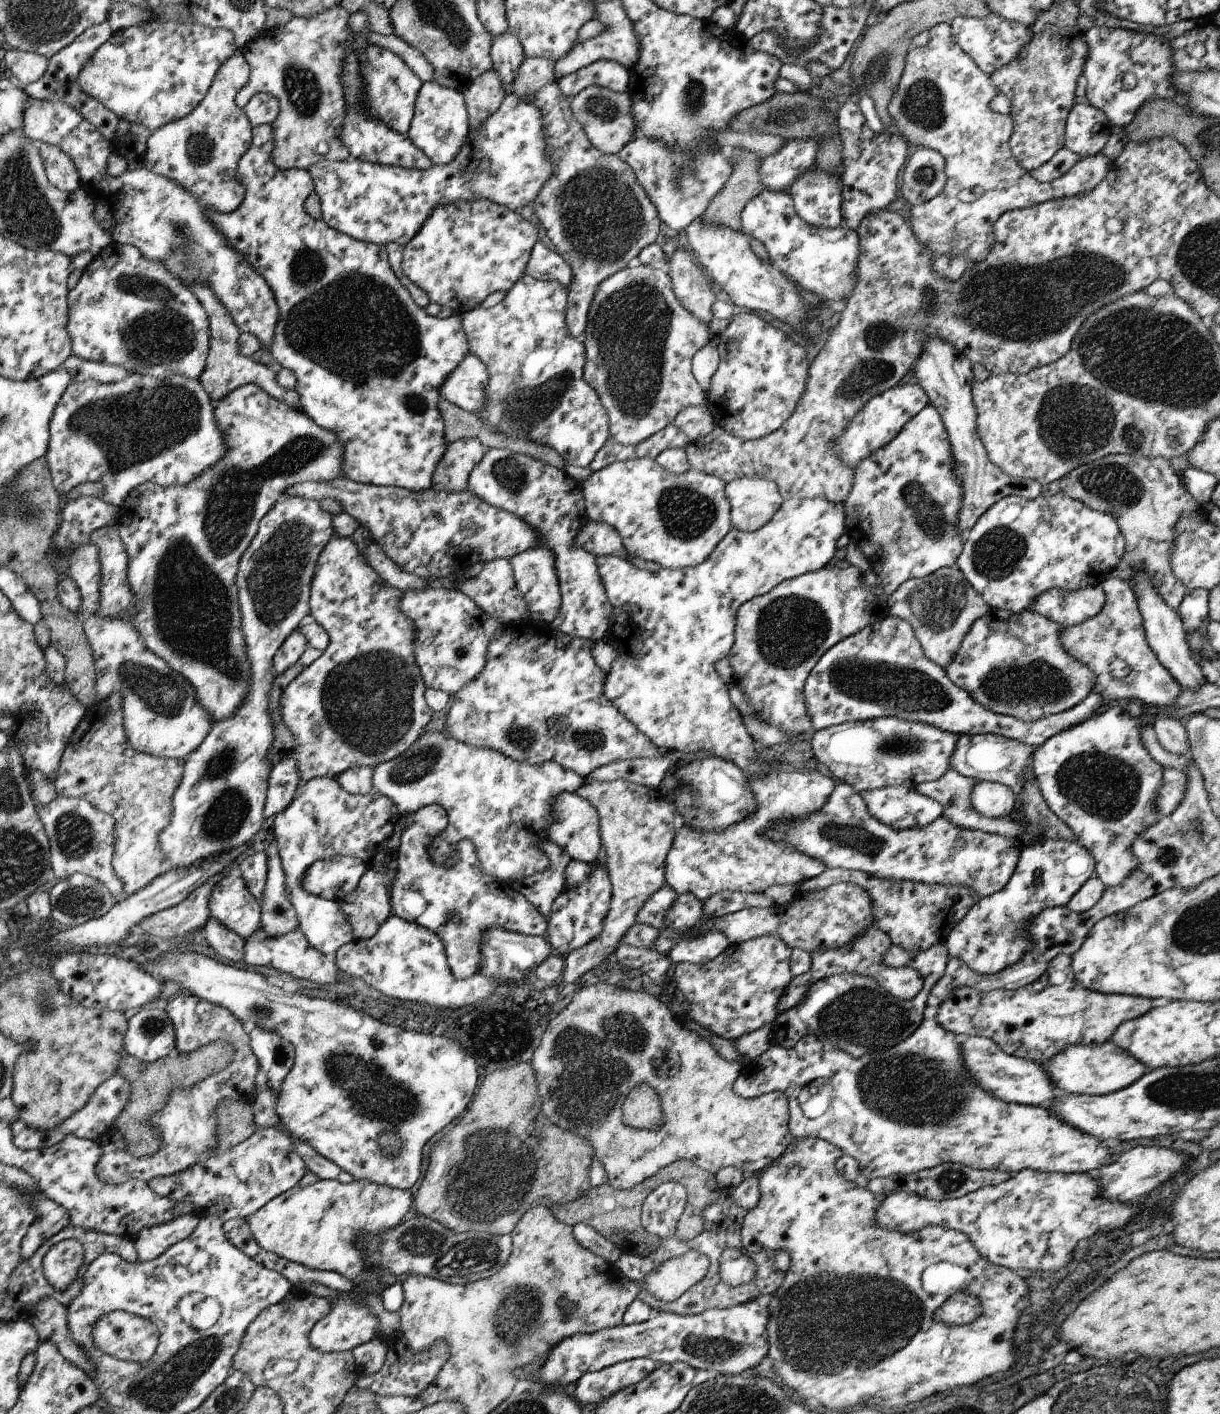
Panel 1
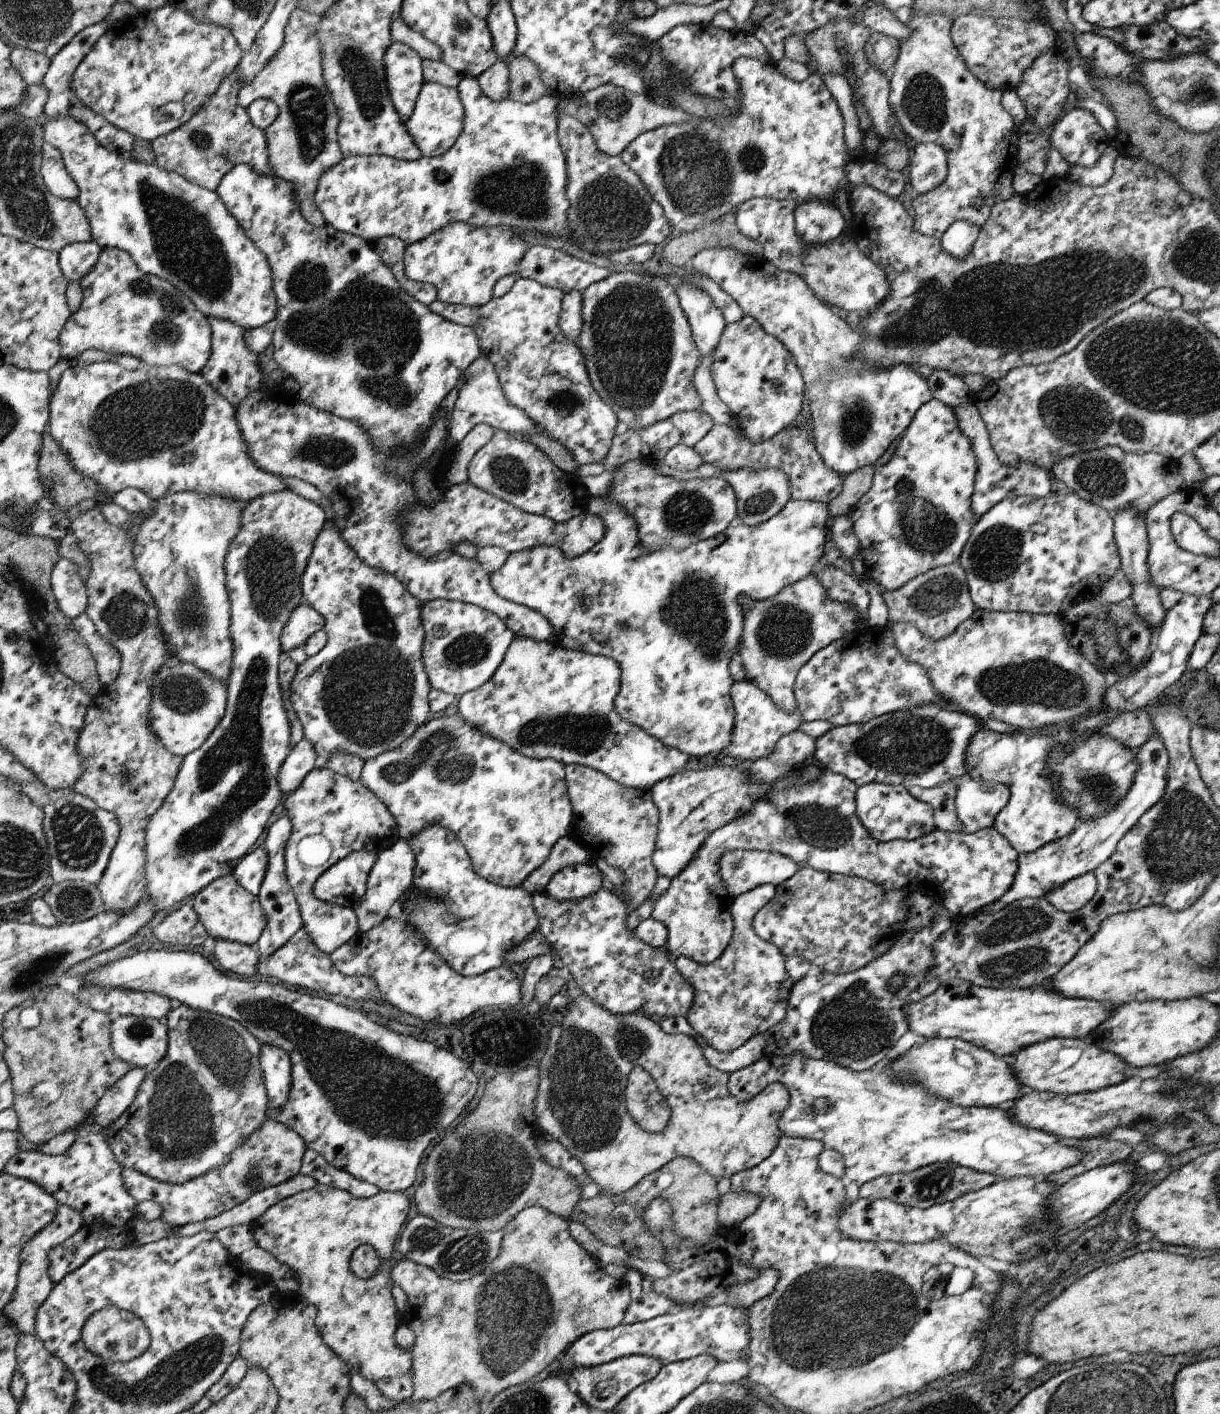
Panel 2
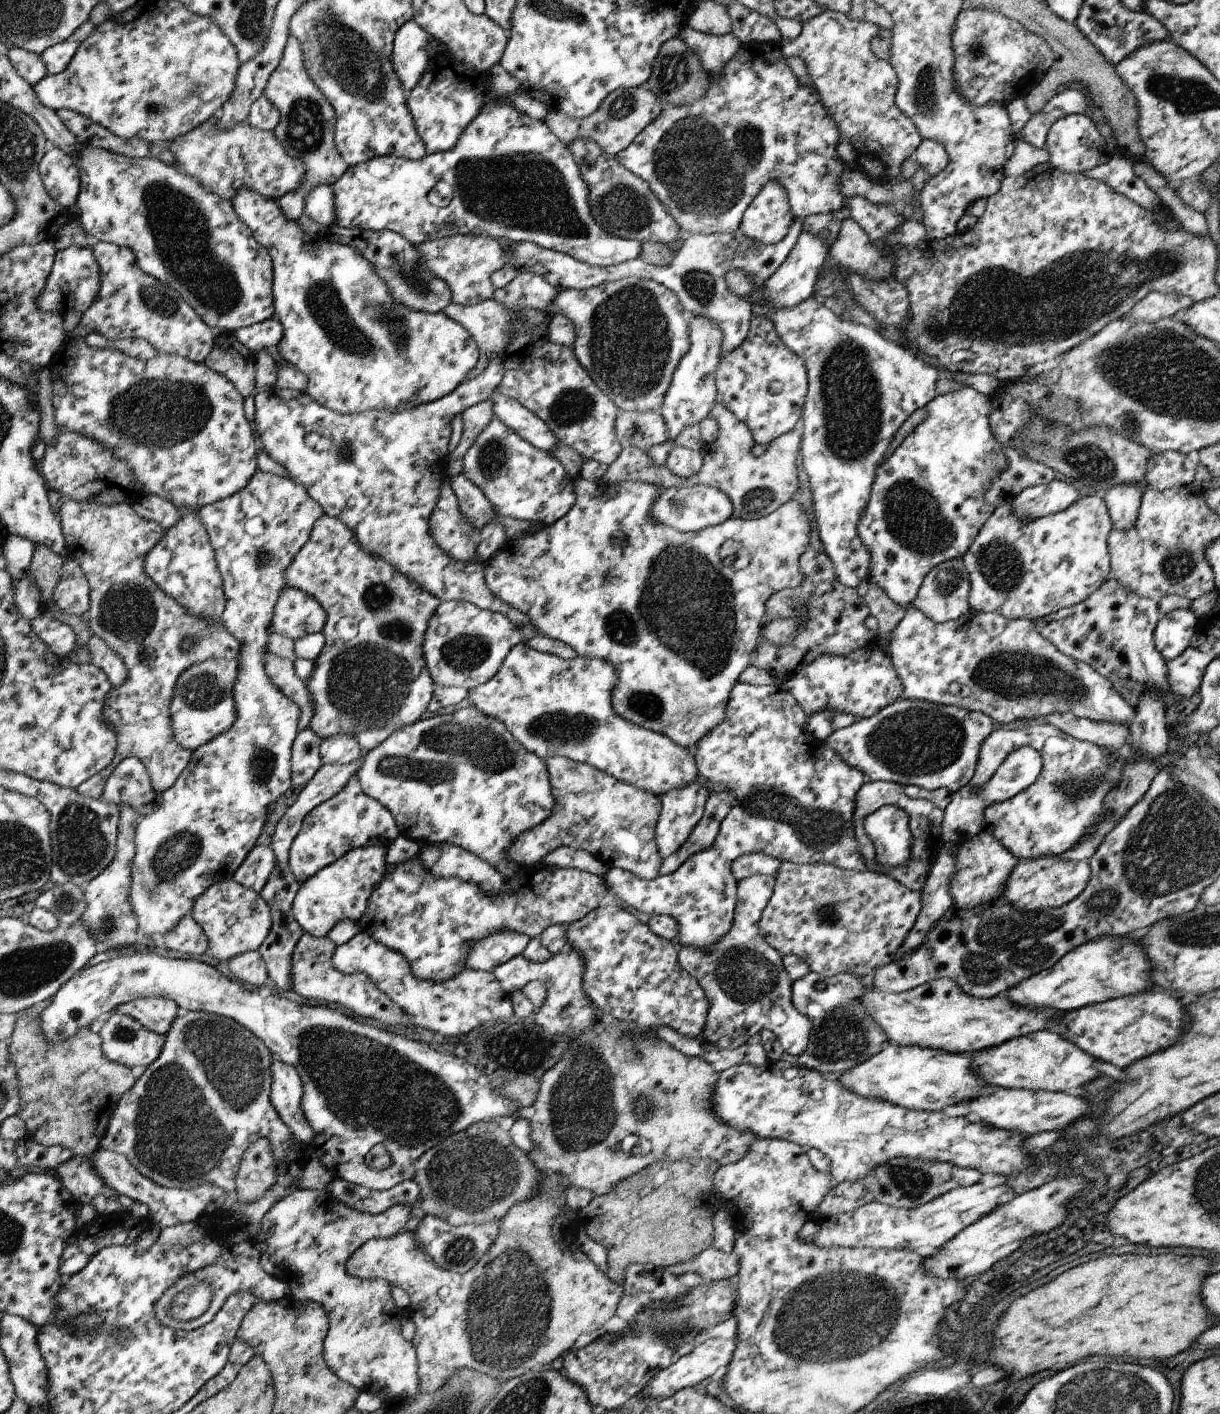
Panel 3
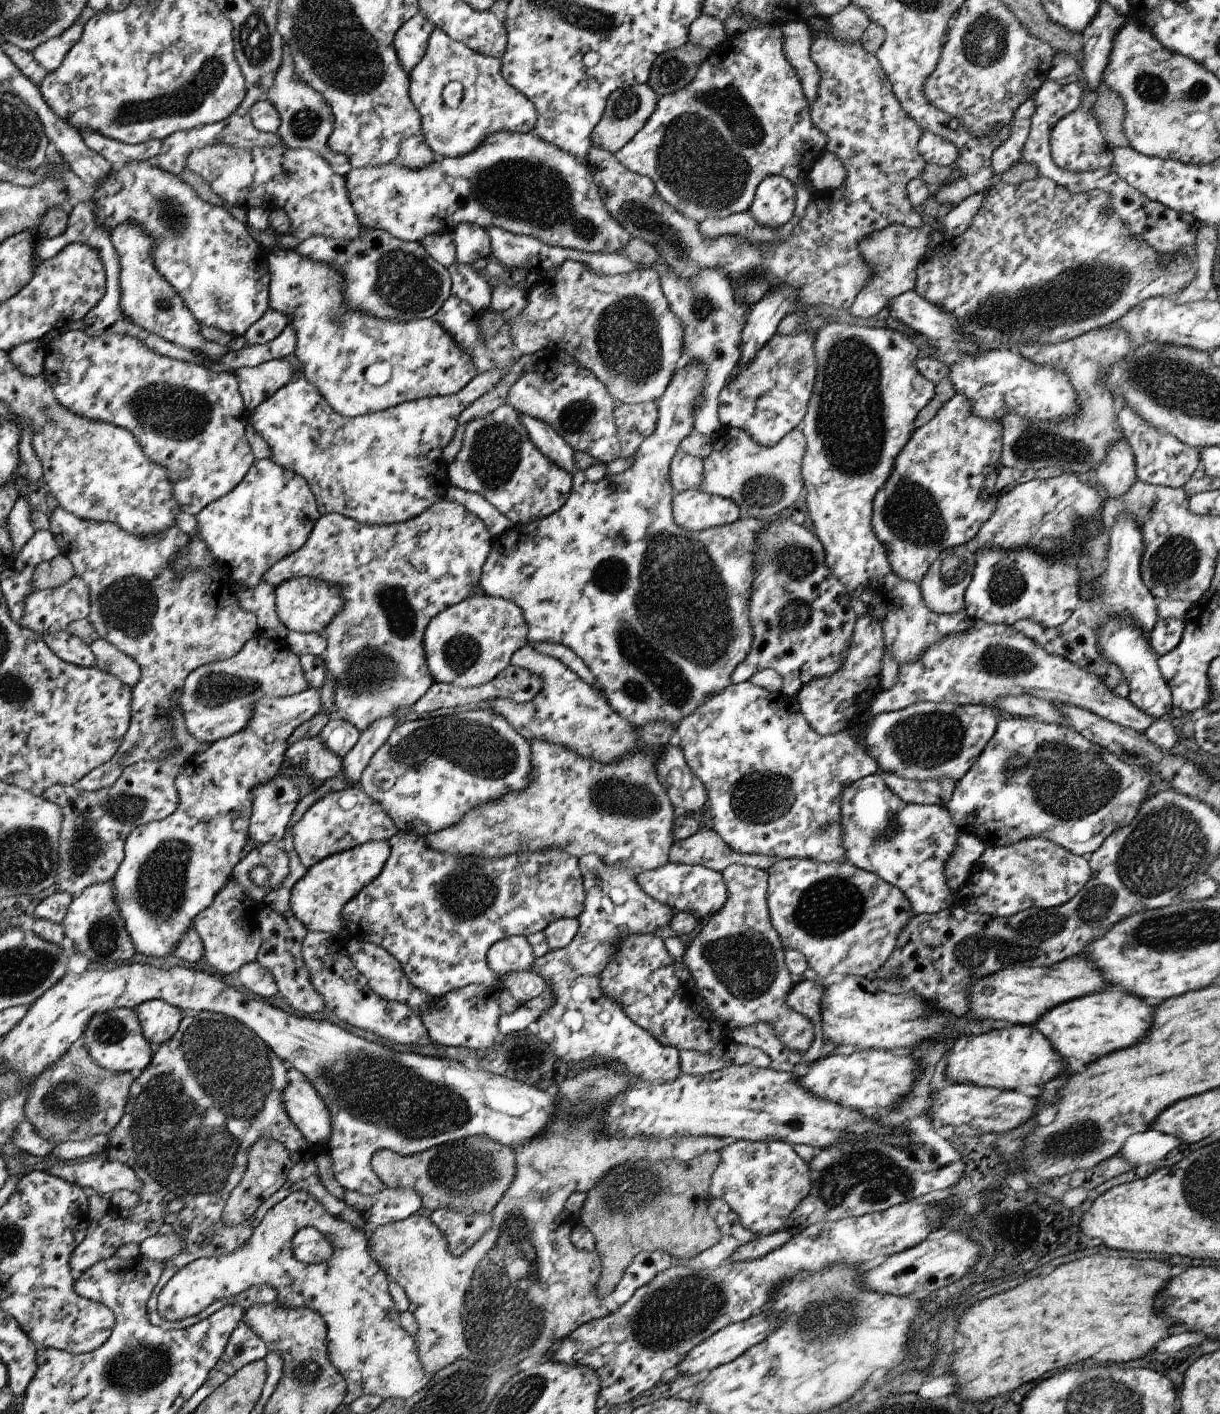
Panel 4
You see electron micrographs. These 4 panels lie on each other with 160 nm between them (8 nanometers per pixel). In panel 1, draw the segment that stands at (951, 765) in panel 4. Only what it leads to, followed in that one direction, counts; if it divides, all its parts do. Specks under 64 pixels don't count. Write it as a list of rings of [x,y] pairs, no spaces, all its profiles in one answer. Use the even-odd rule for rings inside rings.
[[[895,716],[831,725],[814,731],[809,744],[814,761],[825,764],[835,778],[860,793],[899,784],[914,788],[919,783],[939,778],[949,769],[949,757],[957,737],[938,728]]]

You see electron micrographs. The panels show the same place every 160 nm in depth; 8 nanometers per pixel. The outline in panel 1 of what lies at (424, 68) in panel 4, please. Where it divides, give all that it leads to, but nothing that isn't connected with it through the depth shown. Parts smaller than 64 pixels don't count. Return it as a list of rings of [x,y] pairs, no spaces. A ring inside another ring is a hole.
[[[433,80],[422,82],[414,102],[413,120],[406,132],[407,138],[423,151],[433,165],[446,165],[462,150],[469,133],[470,123],[464,93],[442,87]]]

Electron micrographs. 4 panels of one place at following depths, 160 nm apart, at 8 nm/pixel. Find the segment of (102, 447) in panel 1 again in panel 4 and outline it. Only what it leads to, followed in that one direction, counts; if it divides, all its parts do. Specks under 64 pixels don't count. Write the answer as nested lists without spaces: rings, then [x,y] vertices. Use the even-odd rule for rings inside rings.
[[[81,330],[67,331],[61,336],[51,338],[44,347],[43,377],[53,387],[54,397],[58,399],[58,402],[62,403],[63,408],[66,408],[71,414],[81,417],[82,419],[111,423],[113,426],[130,431],[130,433],[134,435],[134,439],[142,447],[142,453],[146,455],[152,463],[159,465],[166,471],[166,475],[170,479],[171,486],[173,487],[174,501],[178,503],[179,511],[195,516],[209,505],[210,502],[225,496],[230,490],[233,490],[235,486],[239,484],[239,481],[246,476],[250,470],[250,466],[254,464],[255,458],[245,438],[244,431],[244,426],[249,420],[248,411],[245,407],[245,402],[243,402],[242,395],[238,390],[238,381],[230,371],[211,370],[207,368],[207,366],[203,366],[199,363],[185,362],[158,355],[150,348],[147,348],[139,339],[127,334],[117,334],[113,332],[111,334],[91,337]]]

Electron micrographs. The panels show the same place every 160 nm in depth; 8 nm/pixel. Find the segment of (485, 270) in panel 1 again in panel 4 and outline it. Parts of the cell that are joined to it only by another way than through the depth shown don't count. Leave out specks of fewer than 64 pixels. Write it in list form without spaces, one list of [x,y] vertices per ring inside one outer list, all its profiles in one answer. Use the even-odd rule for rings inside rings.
[[[452,262],[446,267],[450,274],[450,294],[470,304],[479,314],[489,310],[491,288],[481,274],[477,274],[469,263]]]

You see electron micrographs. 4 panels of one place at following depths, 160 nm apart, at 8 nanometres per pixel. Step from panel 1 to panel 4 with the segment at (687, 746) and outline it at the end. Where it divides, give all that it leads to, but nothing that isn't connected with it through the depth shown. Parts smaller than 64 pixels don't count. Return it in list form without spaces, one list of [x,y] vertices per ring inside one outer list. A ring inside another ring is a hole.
[[[699,359],[687,361],[676,370],[671,377],[670,384],[666,386],[665,392],[657,399],[658,417],[655,428],[637,447],[634,461],[629,470],[612,478],[605,476],[596,483],[583,479],[584,471],[576,471],[574,477],[578,481],[570,493],[570,498],[561,509],[539,521],[509,527],[502,535],[493,538],[490,554],[486,558],[481,576],[478,578],[478,584],[481,585],[483,593],[510,600],[522,610],[527,625],[527,644],[546,642],[559,643],[569,647],[581,658],[583,664],[587,665],[591,674],[594,674],[594,682],[601,688],[611,708],[634,727],[644,727],[651,721],[667,721],[677,726],[682,719],[689,717],[709,698],[718,695],[726,686],[731,685],[731,676],[735,668],[747,658],[753,642],[749,606],[751,605],[752,583],[756,578],[754,562],[758,548],[756,535],[764,530],[767,519],[737,518],[729,524],[697,532],[685,530],[674,523],[671,517],[670,502],[674,493],[670,485],[670,462],[683,438],[694,431],[694,413],[696,407],[702,402],[702,389],[706,382],[707,372],[706,364]]]

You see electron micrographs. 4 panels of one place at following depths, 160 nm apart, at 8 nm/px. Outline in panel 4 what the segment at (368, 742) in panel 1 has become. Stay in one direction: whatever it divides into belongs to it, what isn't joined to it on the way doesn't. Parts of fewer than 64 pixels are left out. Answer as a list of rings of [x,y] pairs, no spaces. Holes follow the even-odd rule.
[[[443,498],[431,505],[425,512],[418,514],[417,517],[393,525],[359,524],[337,513],[320,515],[313,523],[311,532],[303,543],[302,548],[291,553],[289,557],[283,557],[281,561],[270,567],[267,573],[264,573],[263,582],[270,584],[272,587],[281,585],[282,582],[295,577],[307,577],[325,581],[329,585],[336,585],[340,589],[340,594],[344,599],[342,609],[339,609],[335,618],[329,622],[325,627],[325,632],[322,634],[326,640],[326,647],[321,656],[321,666],[325,670],[325,676],[329,672],[334,682],[332,717],[337,717],[342,721],[352,724],[360,733],[375,721],[379,721],[385,717],[400,716],[403,719],[408,718],[406,711],[409,711],[419,698],[422,698],[426,694],[427,689],[434,684],[433,675],[426,665],[424,648],[422,647],[422,636],[425,627],[436,614],[470,596],[470,592],[478,584],[482,566],[490,554],[492,544],[493,538],[491,538],[489,528],[487,528],[486,523],[482,519],[477,515],[471,514],[461,503]]]

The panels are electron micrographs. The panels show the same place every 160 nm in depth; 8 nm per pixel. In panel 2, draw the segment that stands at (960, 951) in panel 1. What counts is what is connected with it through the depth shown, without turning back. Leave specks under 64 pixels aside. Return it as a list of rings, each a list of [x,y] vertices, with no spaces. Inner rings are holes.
[[[1155,734],[1135,752],[1139,768],[1127,794],[1117,803],[1117,806],[1098,817],[1084,821],[1077,820],[1074,829],[1069,834],[1047,842],[1046,845],[1027,854],[1018,854],[1018,868],[1011,886],[1008,886],[1006,892],[998,899],[987,903],[973,914],[977,912],[993,914],[1019,899],[1043,897],[1050,890],[1058,889],[1063,886],[1063,883],[1092,872],[1094,868],[1105,862],[1113,854],[1119,839],[1163,796],[1165,790],[1168,754],[1161,739]]]

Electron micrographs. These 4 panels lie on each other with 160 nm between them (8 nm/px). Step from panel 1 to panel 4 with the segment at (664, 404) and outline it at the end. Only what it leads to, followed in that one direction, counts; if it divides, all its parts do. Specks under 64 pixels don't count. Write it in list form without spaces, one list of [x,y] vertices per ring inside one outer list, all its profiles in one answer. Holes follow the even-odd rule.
[[[565,261],[552,279],[540,275],[542,279],[529,286],[525,292],[527,305],[504,330],[508,330],[517,356],[546,353],[547,348],[553,348],[554,353],[567,354],[580,367],[590,370],[616,401],[628,405],[653,402],[670,384],[684,342],[682,322],[671,311],[658,278],[659,270],[653,265],[642,271],[601,277],[584,264]]]

